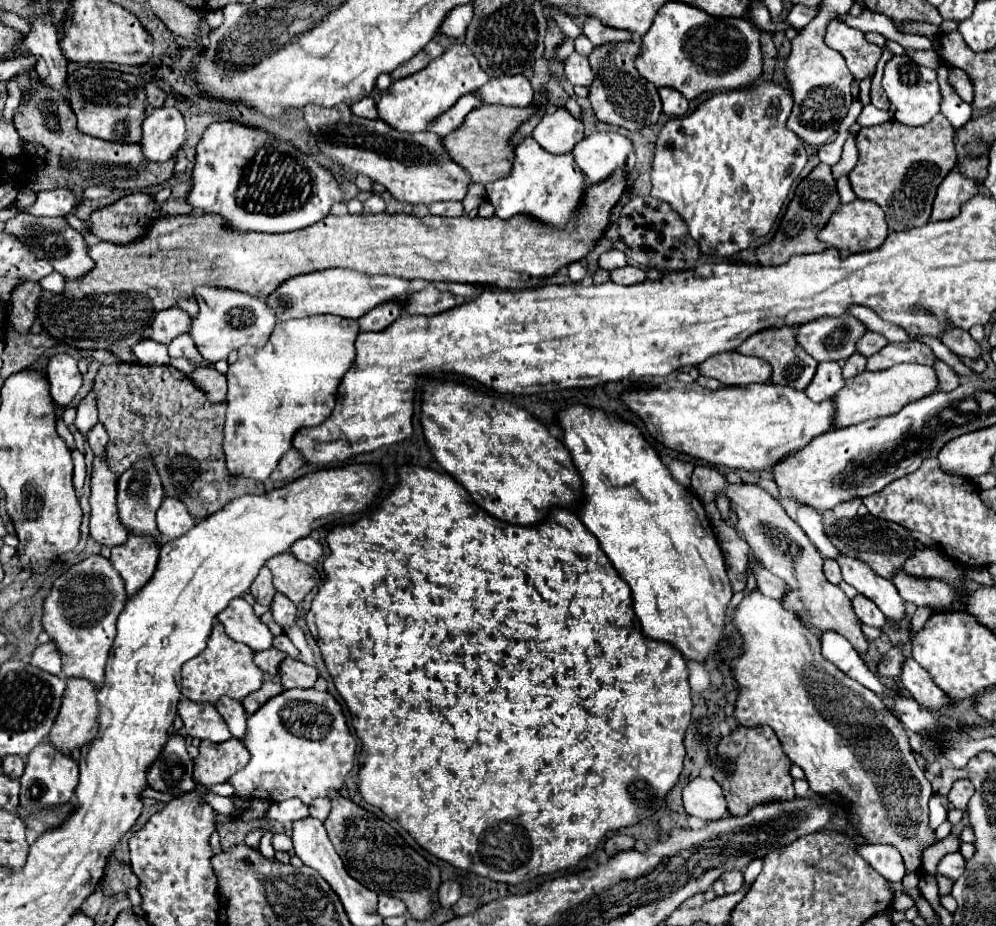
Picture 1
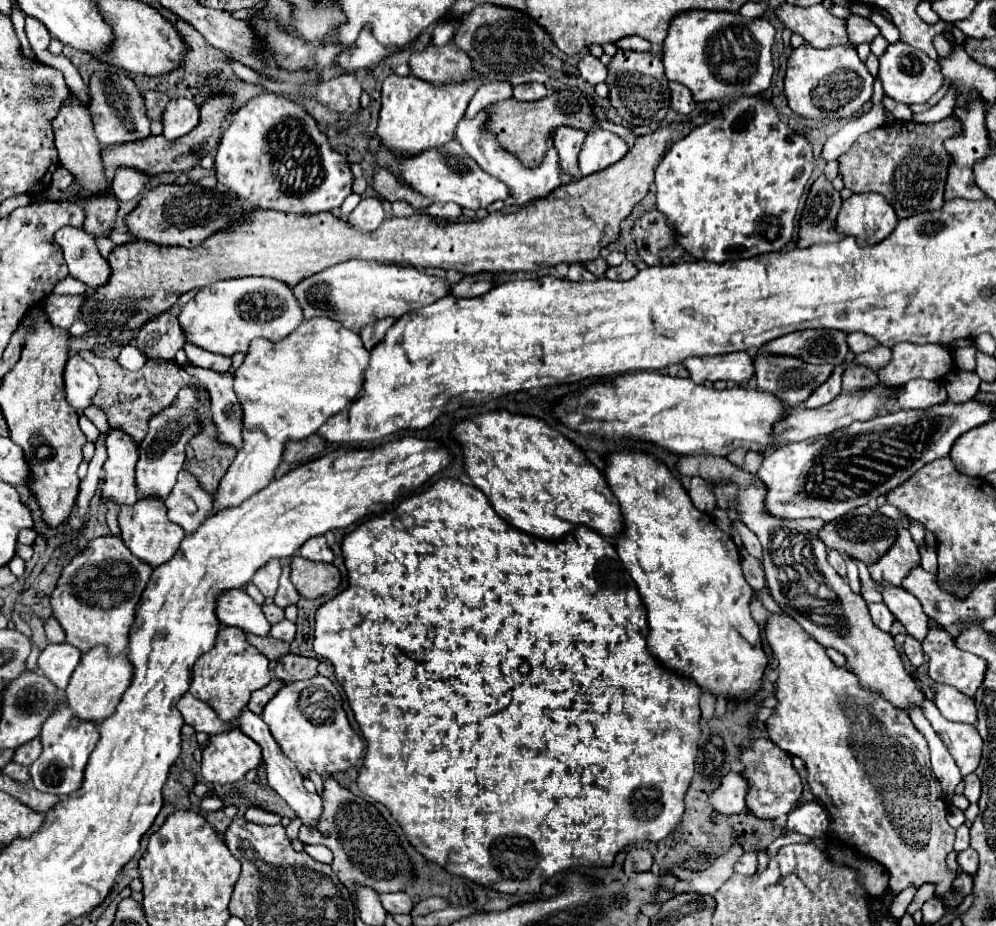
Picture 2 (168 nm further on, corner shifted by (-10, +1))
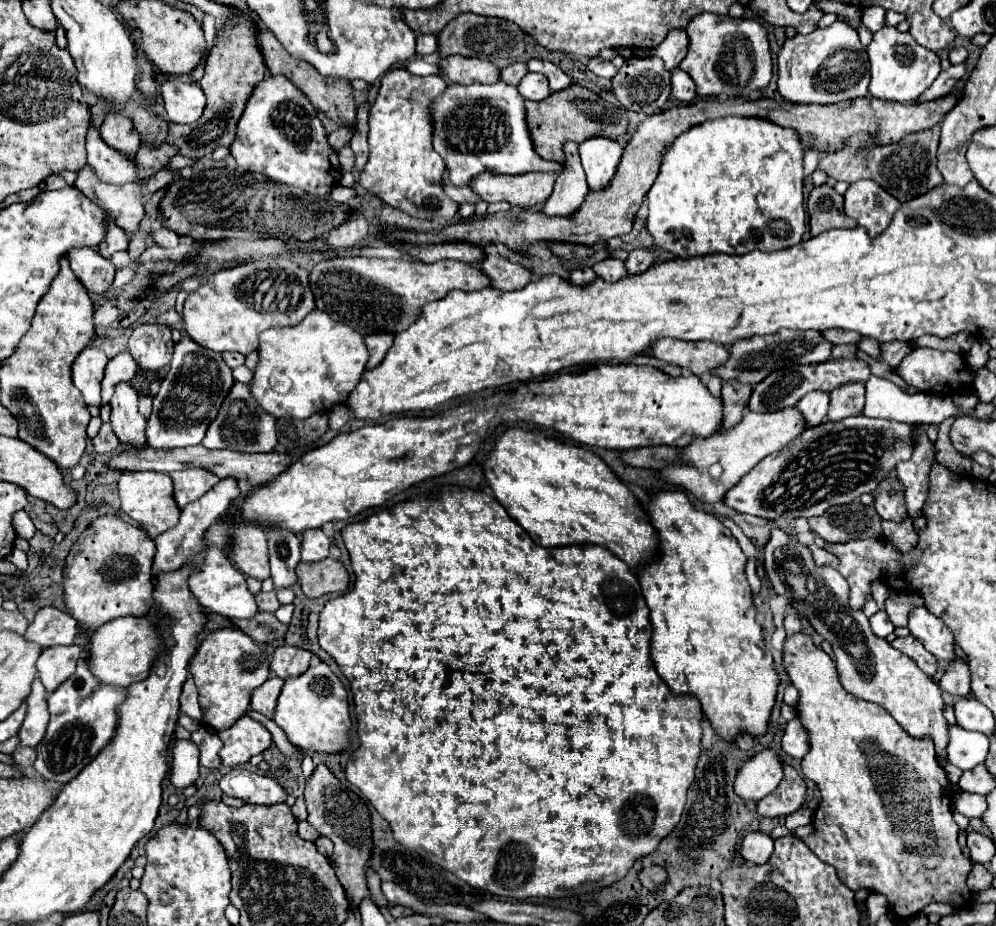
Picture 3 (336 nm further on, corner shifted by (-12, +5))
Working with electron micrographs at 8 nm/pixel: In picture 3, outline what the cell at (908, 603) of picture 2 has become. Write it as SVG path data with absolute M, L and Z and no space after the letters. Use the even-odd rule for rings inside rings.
M918 606L918 608L910 610L910 614L908 614L908 628L910 628L910 634L914 638L918 638L924 644L924 648L928 652L932 652L938 660L952 660L952 656L954 656L954 636L948 628L944 628L944 624L940 624L938 616L928 612L924 606Z

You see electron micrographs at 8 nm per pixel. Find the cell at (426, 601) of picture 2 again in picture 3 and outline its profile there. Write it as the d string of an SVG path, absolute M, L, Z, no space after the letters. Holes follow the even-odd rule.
M442 486L440 490L434 490L430 494L416 496L412 500L400 502L388 510L381 510L368 516L364 522L354 522L348 524L342 530L344 544L350 552L352 558L352 570L356 574L354 588L338 598L332 598L326 602L326 606L320 612L320 626L318 626L318 642L320 648L326 650L338 664L340 672L350 680L350 688L354 694L354 710L358 716L358 736L360 736L360 748L354 750L354 760L346 764L346 778L352 782L360 792L370 800L370 804L390 822L394 830L394 838L408 850L420 852L428 862L442 866L444 870L456 874L460 880L468 882L474 888L486 890L490 894L502 896L502 898L512 898L512 900L524 900L524 898L560 898L560 890L566 892L590 892L596 888L610 886L612 882L624 878L624 874L630 870L632 862L636 858L648 856L654 852L654 848L660 844L662 838L666 838L674 826L680 820L680 814L686 804L686 792L688 786L694 782L694 768L700 756L700 740L702 740L702 706L696 696L688 694L674 694L664 680L658 676L652 660L650 660L650 610L644 602L640 584L636 574L628 564L612 556L612 552L604 546L596 544L572 544L572 546L558 546L558 548L542 548L534 544L534 540L520 528L498 504L496 498L472 490L472 488L460 488L460 486Z

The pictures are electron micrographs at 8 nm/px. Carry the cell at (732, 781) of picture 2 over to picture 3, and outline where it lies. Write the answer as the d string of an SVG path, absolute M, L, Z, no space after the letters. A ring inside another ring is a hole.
M764 750L748 758L738 768L734 792L744 802L758 802L770 794L782 780L782 758L774 750Z

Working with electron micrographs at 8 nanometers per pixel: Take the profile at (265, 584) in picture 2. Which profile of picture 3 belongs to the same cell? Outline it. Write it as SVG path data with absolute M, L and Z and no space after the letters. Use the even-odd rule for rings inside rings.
M240 524L240 528L236 528L236 544L230 554L230 560L250 578L270 578L266 534L260 532L260 528L252 528L252 524Z

